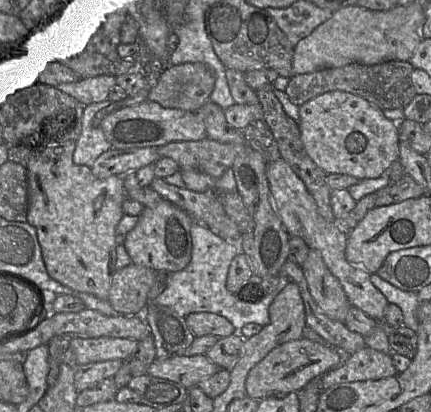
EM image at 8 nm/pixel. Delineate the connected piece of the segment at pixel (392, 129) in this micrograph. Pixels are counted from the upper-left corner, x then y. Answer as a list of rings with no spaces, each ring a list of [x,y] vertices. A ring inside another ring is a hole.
[[[325,92],[300,105],[298,126],[306,153],[327,175],[379,178],[399,157],[398,124],[387,119],[380,108],[349,92]]]

